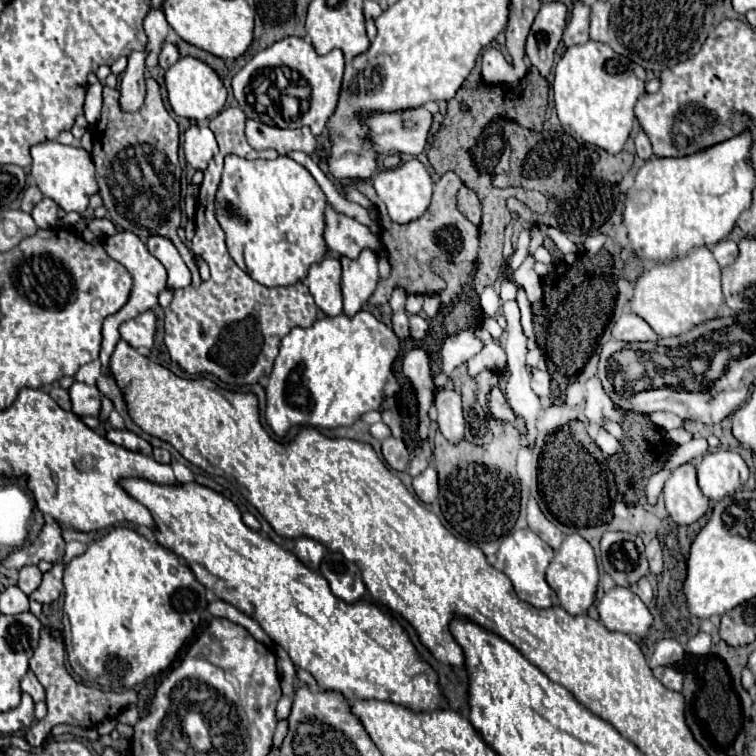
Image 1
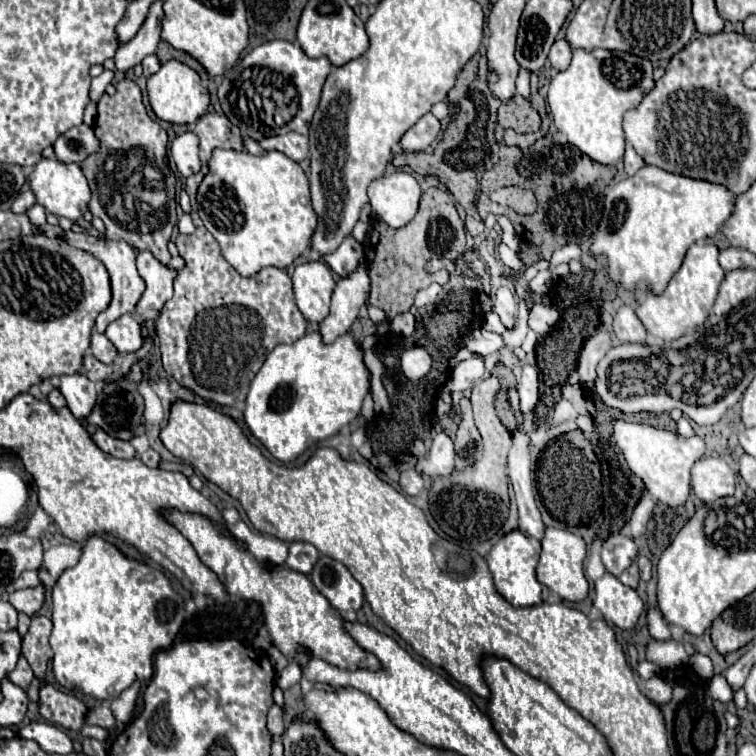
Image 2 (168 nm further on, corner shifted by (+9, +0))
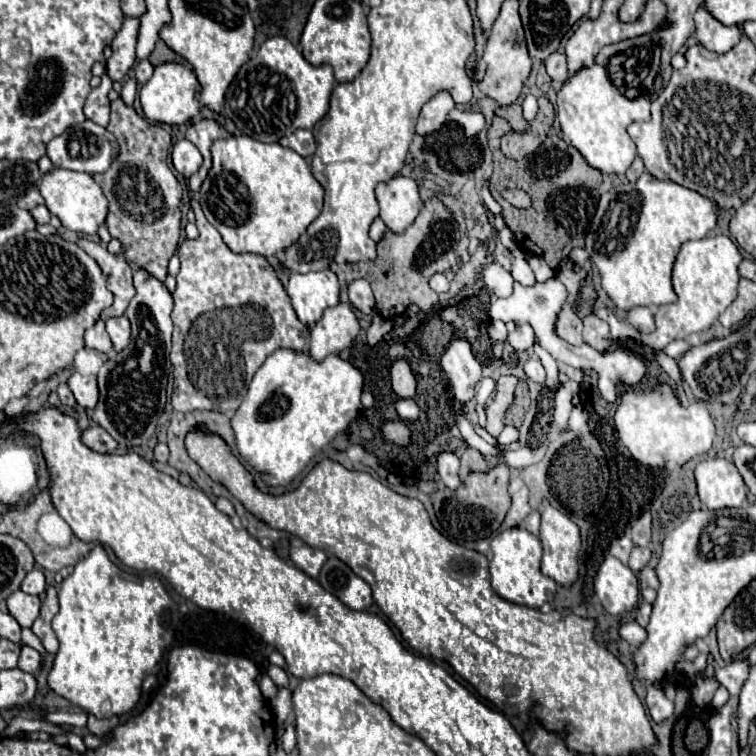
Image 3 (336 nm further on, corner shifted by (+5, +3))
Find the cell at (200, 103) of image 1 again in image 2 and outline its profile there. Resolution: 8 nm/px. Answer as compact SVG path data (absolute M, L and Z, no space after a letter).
M169 60L147 80L147 94L153 112L171 124L195 124L209 106L209 90L201 84L199 74L179 60Z

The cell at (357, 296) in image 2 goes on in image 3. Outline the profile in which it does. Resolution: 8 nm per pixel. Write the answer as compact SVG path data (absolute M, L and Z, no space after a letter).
M335 305L325 309L323 317L311 331L309 339L309 355L313 361L321 363L327 355L339 355L347 349L359 333L359 321L355 317L353 307L349 305Z

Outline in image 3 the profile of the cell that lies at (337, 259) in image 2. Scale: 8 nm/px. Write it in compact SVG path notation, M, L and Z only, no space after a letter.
M353 281L349 285L349 301L351 305L361 311L363 315L373 315L373 291L369 289L369 283L367 281Z

